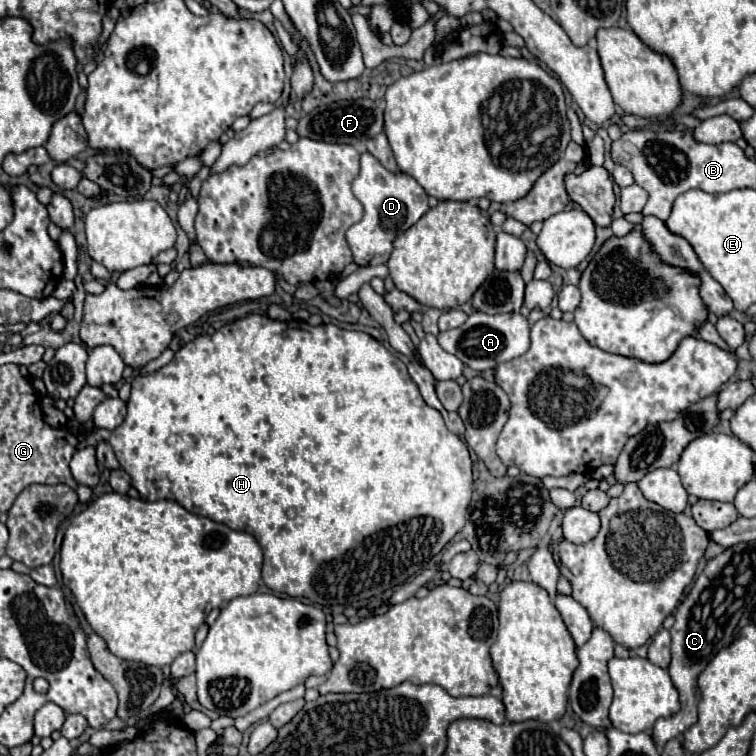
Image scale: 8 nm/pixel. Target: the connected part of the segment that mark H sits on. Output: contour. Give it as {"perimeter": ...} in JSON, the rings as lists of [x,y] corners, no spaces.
{"perimeter":[[[251,314],[225,324],[211,336],[203,334],[187,342],[179,352],[175,352],[167,366],[153,374],[137,374],[131,386],[127,416],[109,438],[121,468],[131,476],[131,486],[147,502],[173,500],[191,514],[211,518],[233,530],[255,536],[265,556],[263,582],[273,592],[293,598],[309,598],[321,606],[363,604],[417,574],[465,526],[467,506],[473,494],[471,458],[465,442],[447,430],[443,416],[435,408],[423,402],[417,386],[407,374],[407,366],[365,332],[345,330],[335,324],[309,326],[301,320],[277,322],[267,316]]]}

